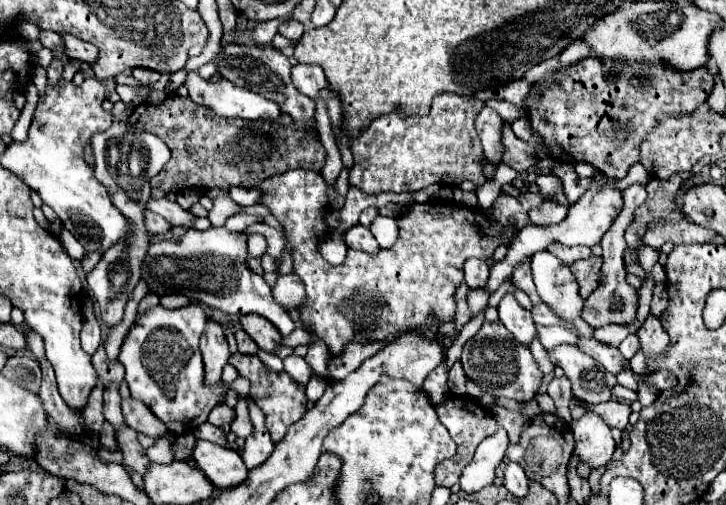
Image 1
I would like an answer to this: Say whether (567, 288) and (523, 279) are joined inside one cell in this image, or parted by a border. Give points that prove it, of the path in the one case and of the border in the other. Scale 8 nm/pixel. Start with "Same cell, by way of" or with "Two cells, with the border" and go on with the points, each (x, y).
Two cells, with the border (531, 258), (532, 276), (534, 279), (536, 290), (538, 291), (538, 294), (540, 295), (542, 302)

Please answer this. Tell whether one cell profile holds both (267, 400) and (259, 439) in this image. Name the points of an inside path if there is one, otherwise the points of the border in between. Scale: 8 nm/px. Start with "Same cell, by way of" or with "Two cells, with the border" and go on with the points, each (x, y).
Two cells, with the border (250, 400), (254, 401), (265, 414), (266, 428), (268, 428), (272, 442), (274, 442), (275, 445)

